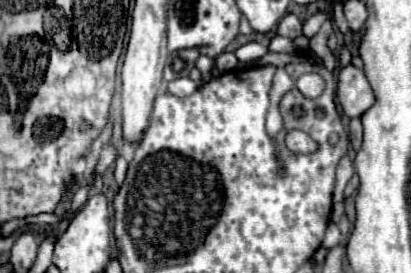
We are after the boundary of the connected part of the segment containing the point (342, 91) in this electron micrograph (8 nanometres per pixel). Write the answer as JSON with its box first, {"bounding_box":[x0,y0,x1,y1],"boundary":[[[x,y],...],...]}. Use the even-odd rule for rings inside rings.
{"bounding_box":[336,65,374,117],"boundary":[[[348,65],[338,73],[336,97],[348,117],[360,117],[374,103],[374,93],[366,75],[354,65]]]}

